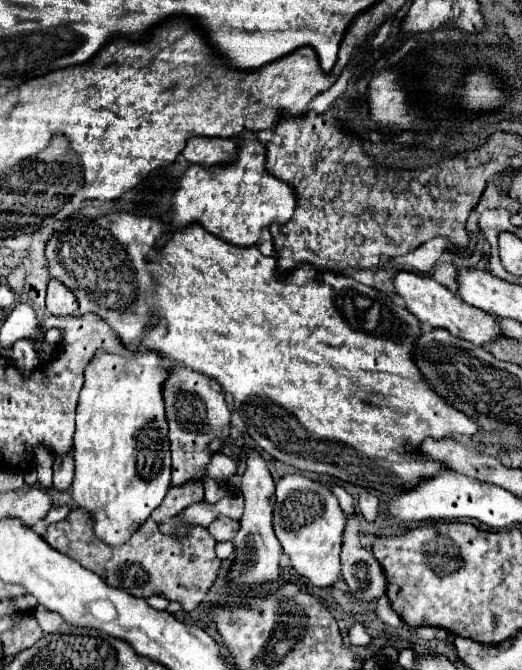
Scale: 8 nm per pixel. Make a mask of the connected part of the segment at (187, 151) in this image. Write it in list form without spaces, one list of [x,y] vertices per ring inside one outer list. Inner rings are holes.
[[[190,137],[182,155],[190,163],[198,165],[218,165],[218,163],[228,163],[234,159],[232,155],[236,153],[236,141],[234,139],[222,139],[222,137]]]

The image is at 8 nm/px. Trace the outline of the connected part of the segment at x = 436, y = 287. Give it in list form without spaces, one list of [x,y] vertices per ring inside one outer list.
[[[396,271],[392,281],[394,281],[398,297],[404,299],[406,309],[420,323],[428,323],[432,327],[446,327],[452,335],[458,335],[458,337],[472,341],[474,345],[482,345],[482,347],[486,343],[490,343],[494,337],[502,335],[498,329],[498,323],[494,321],[492,315],[486,315],[482,309],[470,307],[458,295],[454,295],[452,291],[448,291],[444,285],[436,283],[428,275],[420,275],[420,273],[412,273],[412,271]]]

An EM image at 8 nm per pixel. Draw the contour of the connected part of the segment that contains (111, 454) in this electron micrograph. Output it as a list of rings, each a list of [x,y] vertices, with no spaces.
[[[98,351],[96,357],[92,359],[92,363],[84,371],[84,387],[80,391],[78,407],[76,407],[76,433],[74,433],[74,449],[72,449],[72,457],[76,461],[76,473],[74,473],[74,481],[72,481],[70,493],[72,493],[74,503],[80,509],[88,511],[90,517],[94,519],[94,533],[98,535],[98,539],[102,539],[108,545],[126,543],[132,537],[132,533],[162,503],[162,499],[166,497],[166,491],[170,489],[170,475],[172,475],[170,473],[170,441],[168,441],[168,423],[166,423],[164,401],[162,401],[162,383],[166,381],[166,377],[168,377],[166,367],[160,363],[156,353],[152,353],[152,351],[140,351],[132,359],[130,357],[122,357],[122,355],[114,355],[114,353],[106,353],[106,351]]]

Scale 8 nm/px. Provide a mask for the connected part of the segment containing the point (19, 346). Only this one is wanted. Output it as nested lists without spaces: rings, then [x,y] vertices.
[[[28,337],[28,339],[18,339],[12,347],[12,363],[20,369],[20,371],[32,371],[40,365],[40,359],[34,351],[36,339]]]

